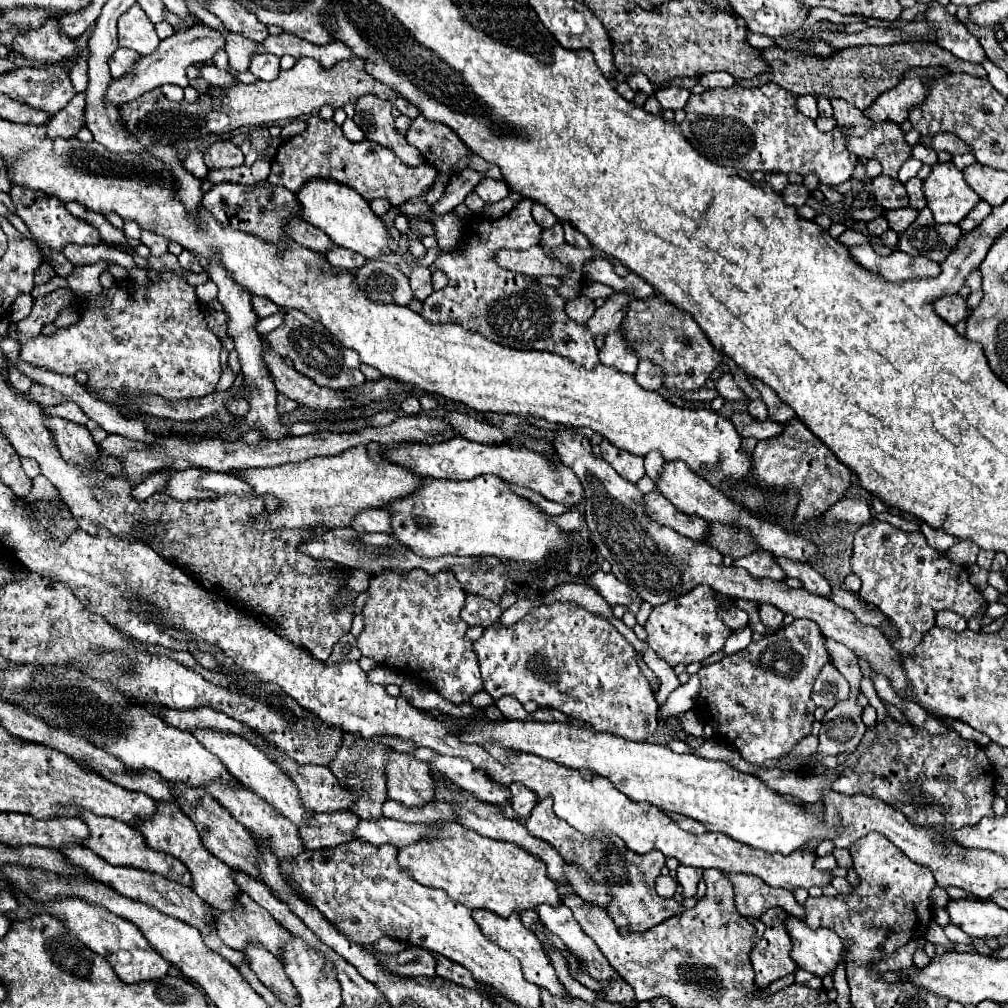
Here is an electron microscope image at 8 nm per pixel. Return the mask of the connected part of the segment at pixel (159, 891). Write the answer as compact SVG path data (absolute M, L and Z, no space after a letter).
M69 848L69 852L65 852L65 860L69 860L69 864L77 864L77 868L85 868L85 872L89 872L89 876L93 876L97 882L103 882L107 886L111 886L113 890L117 890L119 894L127 896L127 898L133 898L133 900L141 900L153 908L157 908L159 912L167 914L167 916L173 916L177 920L183 920L187 922L189 926L195 926L201 936L203 936L203 942L215 950L217 954L221 954L223 958L227 958L233 966L237 966L245 954L243 952L237 952L229 946L225 946L219 936L217 936L217 930L215 930L215 924L213 920L207 916L207 908L209 904L205 904L199 896L195 896L195 892L183 884L177 884L173 880L167 880L163 878L161 874L153 874L153 872L147 872L147 870L139 870L139 868L131 868L131 866L113 866L109 864L107 860L103 860L101 856L97 856L95 852L91 852L89 848Z

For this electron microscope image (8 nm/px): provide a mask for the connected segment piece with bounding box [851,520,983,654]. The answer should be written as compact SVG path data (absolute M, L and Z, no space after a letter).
M873 520L865 526L861 526L855 534L853 542L853 558L851 558L851 570L863 580L863 586L859 590L859 598L867 604L873 604L879 608L891 626L897 630L897 638L889 638L893 648L897 652L913 652L913 648L923 640L925 632L929 632L935 624L935 612L939 610L953 610L961 614L965 620L979 614L979 608L983 606L983 596L975 586L969 582L967 568L953 564L943 552L931 548L921 532L903 532L889 522Z

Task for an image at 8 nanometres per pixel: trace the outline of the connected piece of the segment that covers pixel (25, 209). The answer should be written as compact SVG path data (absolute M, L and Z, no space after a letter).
M13 186L11 192L9 192L11 198L13 198L13 202L15 202L15 214L27 224L27 228L31 230L31 234L35 238L39 238L41 242L45 242L47 246L51 246L55 252L61 252L61 248L65 244L71 244L71 242L81 244L81 246L87 246L87 244L95 246L95 244L101 242L99 230L95 226L87 224L85 220L79 220L79 218L71 216L67 212L65 204L61 204L59 200L53 200L53 196L47 198L46 202L45 195L48 194L27 188L24 189L22 190L19 186Z

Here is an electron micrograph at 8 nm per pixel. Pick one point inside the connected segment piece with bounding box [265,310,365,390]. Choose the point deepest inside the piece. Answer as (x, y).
(316, 354)

